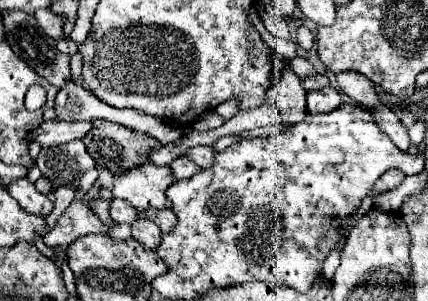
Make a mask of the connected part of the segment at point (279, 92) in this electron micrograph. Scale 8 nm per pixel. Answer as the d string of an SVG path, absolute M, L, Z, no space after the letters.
M272 51L272 55L280 63L280 71L276 81L268 91L268 101L278 107L278 123L300 123L306 117L306 91L302 87L300 77L292 71L290 61L284 55Z

